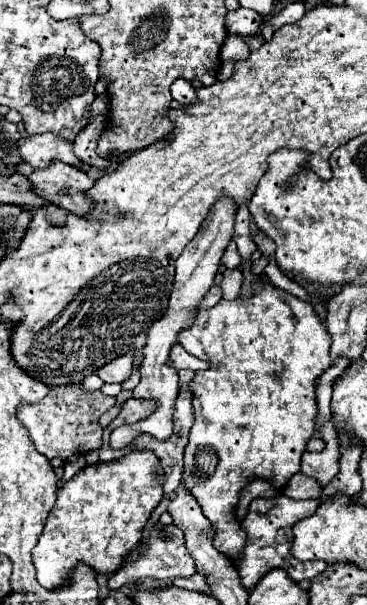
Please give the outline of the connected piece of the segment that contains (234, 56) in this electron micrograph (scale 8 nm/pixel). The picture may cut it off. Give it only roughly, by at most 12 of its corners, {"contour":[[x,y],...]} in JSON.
{"contour":[[228,36],[220,59],[238,62],[250,50],[240,36]]}

